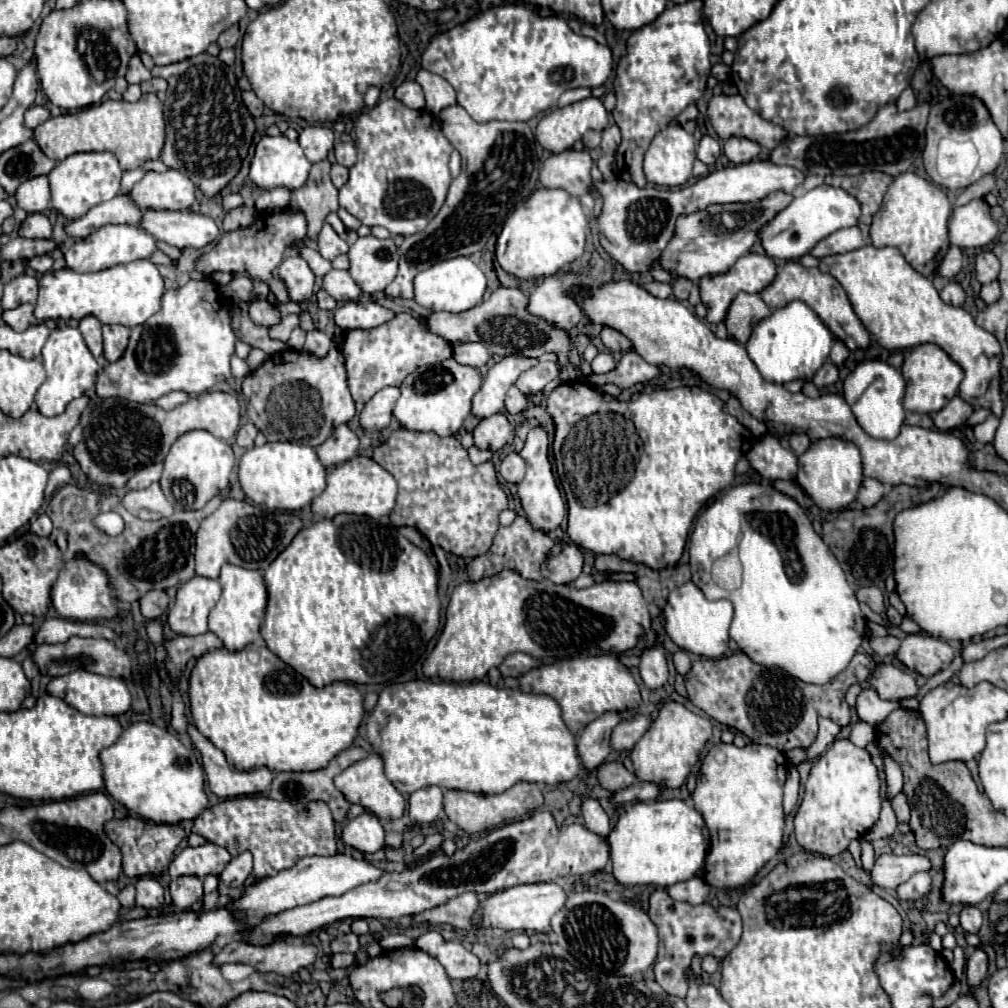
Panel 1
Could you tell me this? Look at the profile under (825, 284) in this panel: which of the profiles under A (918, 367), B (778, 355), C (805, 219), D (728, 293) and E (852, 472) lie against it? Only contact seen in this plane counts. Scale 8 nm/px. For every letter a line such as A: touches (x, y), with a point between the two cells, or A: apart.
A: apart
B: touches (812, 311)
C: touches (790, 260)
D: touches (772, 281)
E: apart

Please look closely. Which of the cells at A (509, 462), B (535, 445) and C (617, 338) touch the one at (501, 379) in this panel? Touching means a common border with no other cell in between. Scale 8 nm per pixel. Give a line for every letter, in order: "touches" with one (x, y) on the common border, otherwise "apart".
A: apart
B: apart
C: apart

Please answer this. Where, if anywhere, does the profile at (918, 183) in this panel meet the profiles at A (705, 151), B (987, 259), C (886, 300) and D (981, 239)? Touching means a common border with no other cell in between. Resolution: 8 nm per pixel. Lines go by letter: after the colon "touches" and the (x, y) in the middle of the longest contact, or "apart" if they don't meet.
A: apart
B: apart
C: touches (904, 257)
D: touches (947, 225)

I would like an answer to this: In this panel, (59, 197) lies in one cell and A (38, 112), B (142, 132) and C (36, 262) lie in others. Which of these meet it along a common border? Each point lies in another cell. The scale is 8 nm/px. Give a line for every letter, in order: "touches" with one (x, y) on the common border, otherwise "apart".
A: apart
B: touches (95, 151)
C: apart

